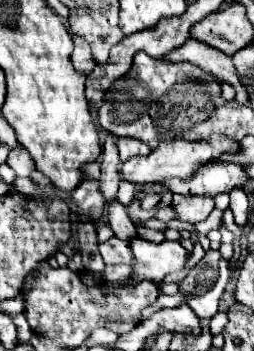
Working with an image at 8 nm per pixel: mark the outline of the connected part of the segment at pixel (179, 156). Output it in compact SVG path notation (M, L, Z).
M214 135L208 141L184 141L182 137L176 137L170 143L160 143L154 151L150 151L148 157L130 157L122 163L122 177L130 183L158 183L168 177L192 177L204 163L208 163L214 157L220 157L226 151L238 151L238 141L226 139L222 135Z

